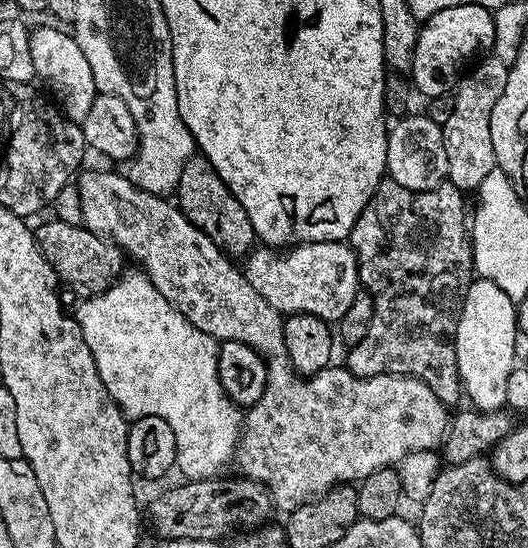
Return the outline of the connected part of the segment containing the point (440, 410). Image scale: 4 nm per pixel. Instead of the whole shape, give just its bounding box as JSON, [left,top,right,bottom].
[77,170,449,512]

